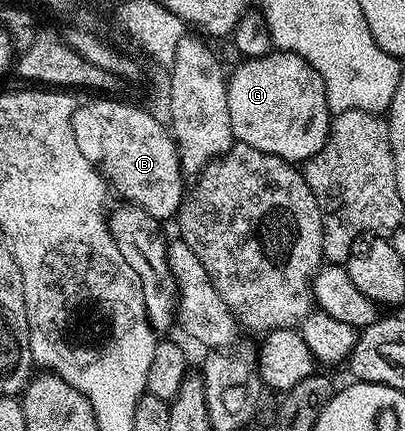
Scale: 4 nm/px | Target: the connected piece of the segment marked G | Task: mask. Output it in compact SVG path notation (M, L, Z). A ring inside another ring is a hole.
M268 52L262 58L244 57L239 67L235 71L230 71L227 80L227 95L229 96L229 120L235 133L236 142L243 142L249 148L257 148L260 152L269 152L269 156L281 156L281 160L292 164L302 164L311 158L325 144L327 134L331 131L331 119L333 117L331 109L327 107L327 97L325 96L325 84L321 80L319 73L308 64L305 59L290 52Z

